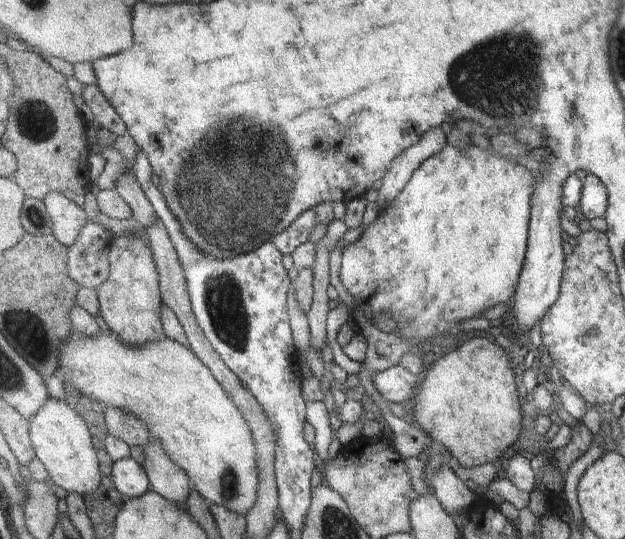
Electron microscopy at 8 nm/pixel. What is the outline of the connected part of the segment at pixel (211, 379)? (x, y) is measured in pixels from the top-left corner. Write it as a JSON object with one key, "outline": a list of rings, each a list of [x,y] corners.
{"outline":[[[98,329],[89,335],[73,330],[72,338],[62,349],[59,377],[71,379],[75,387],[86,395],[99,399],[109,407],[135,413],[164,446],[164,451],[189,475],[193,488],[197,489],[209,503],[228,508],[231,512],[246,515],[255,506],[259,495],[260,472],[258,452],[247,420],[235,406],[230,394],[220,381],[188,347],[165,337],[141,347],[126,345],[115,333],[104,334]]]}

